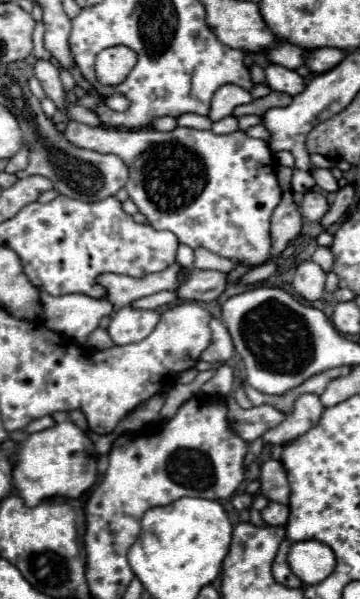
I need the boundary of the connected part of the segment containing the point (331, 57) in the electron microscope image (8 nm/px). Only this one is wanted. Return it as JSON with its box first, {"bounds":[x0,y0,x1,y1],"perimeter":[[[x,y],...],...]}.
{"bounds":[304,49,344,73],"perimeter":[[[314,49],[314,51],[306,51],[304,59],[306,59],[306,67],[312,73],[324,73],[328,69],[332,69],[334,65],[338,65],[344,57],[342,49]]]}

